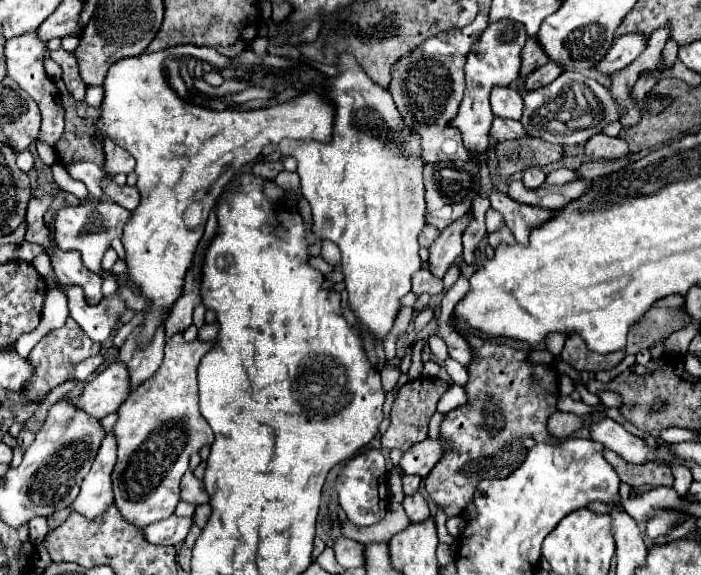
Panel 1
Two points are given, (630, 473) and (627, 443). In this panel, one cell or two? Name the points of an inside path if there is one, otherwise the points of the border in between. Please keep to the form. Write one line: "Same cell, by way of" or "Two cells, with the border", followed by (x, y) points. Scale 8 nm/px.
Two cells, with the border (614, 452), (617, 452), (624, 460), (634, 464), (657, 461), (663, 462), (672, 468)

